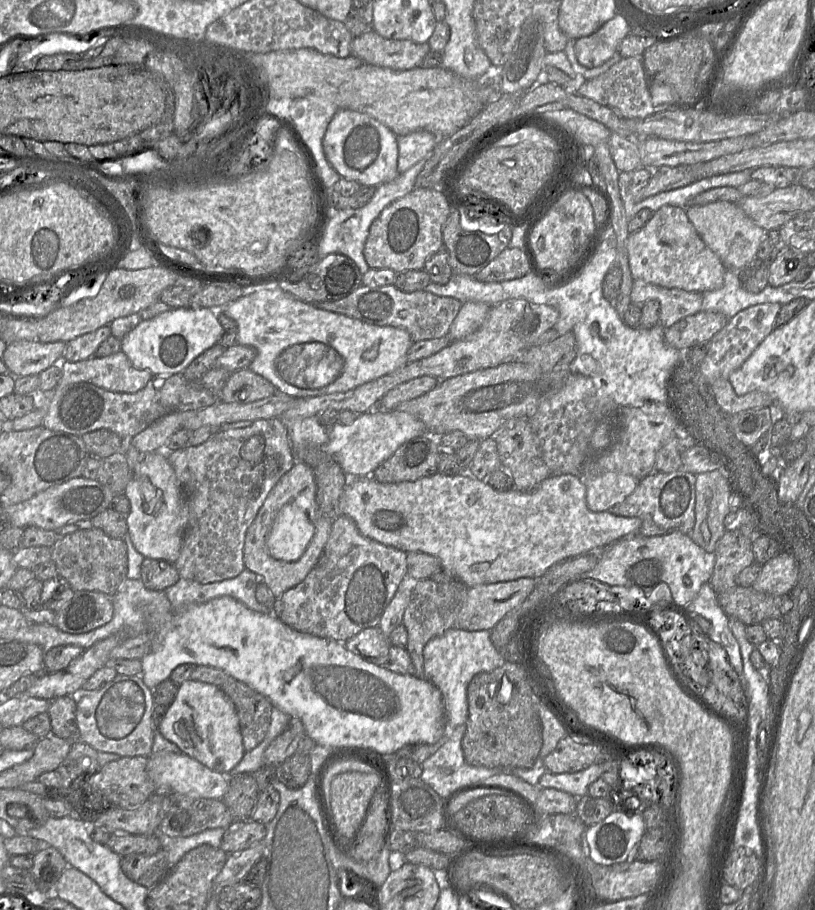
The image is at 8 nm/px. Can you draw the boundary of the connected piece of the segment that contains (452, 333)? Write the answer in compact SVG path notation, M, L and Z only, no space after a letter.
M482 302L462 303L459 313L446 335L450 342L461 340L476 331L485 320L490 309L491 306Z

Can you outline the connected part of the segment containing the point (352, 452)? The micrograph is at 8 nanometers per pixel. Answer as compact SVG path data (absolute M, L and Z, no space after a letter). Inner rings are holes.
M371 410L358 415L351 424L337 422L330 427L326 446L326 450L349 477L371 477L374 470L390 458L402 444L428 432L422 421L405 412Z

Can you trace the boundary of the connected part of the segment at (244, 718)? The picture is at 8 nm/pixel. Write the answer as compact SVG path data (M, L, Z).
M195 666L191 673L191 679L213 684L230 698L238 714L243 746L246 752L251 751L264 740L271 724L272 712L274 709L274 705L268 698L225 671L212 666Z

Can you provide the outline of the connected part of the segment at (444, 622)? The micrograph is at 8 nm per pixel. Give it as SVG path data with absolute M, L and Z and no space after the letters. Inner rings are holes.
M425 579L411 583L410 600L404 612L402 625L406 628L408 635L405 649L412 659L415 668L414 676L424 677L423 650L427 643L456 626L456 619L466 600L468 588L457 579L449 582Z

